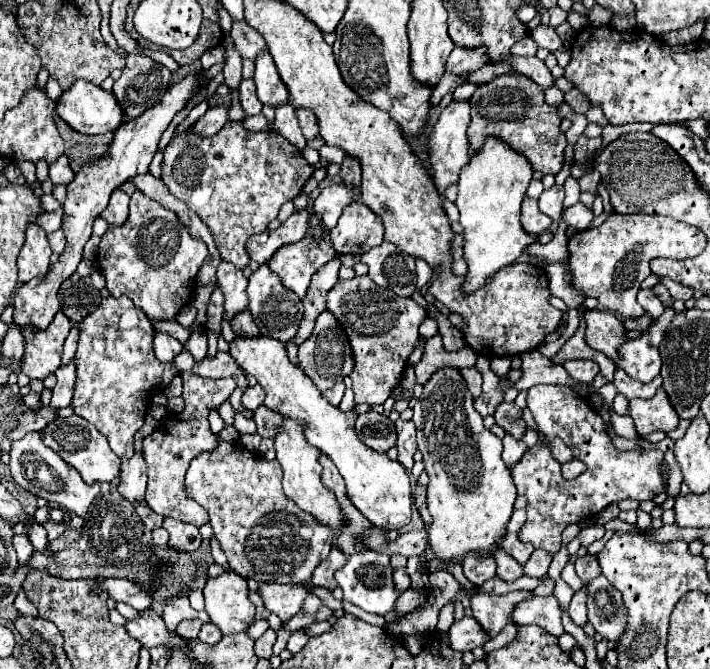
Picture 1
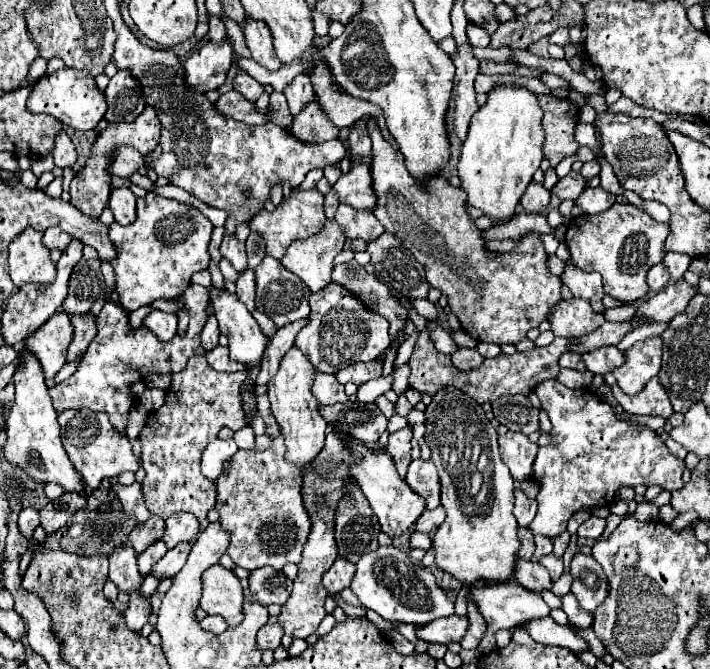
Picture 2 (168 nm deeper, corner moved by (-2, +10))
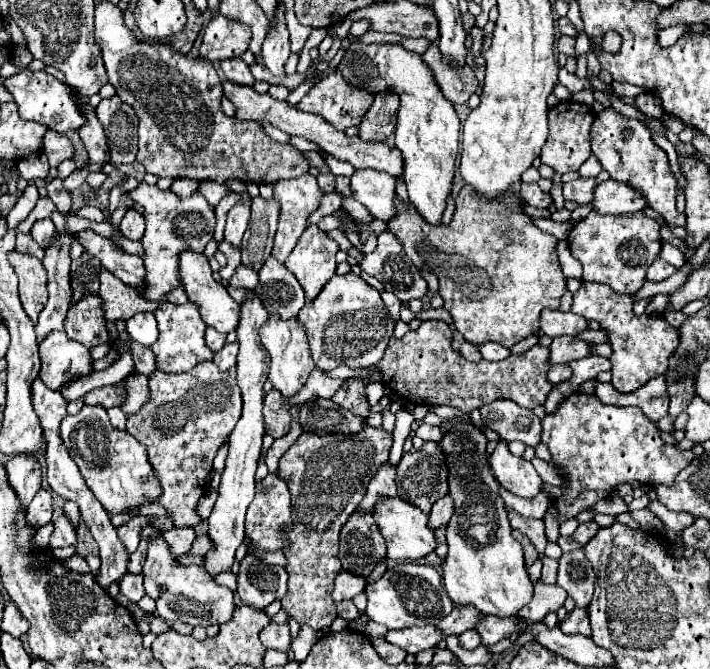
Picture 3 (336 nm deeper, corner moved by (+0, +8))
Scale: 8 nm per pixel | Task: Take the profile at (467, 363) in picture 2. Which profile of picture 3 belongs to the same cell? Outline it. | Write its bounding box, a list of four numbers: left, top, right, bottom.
[452,335,482,361]

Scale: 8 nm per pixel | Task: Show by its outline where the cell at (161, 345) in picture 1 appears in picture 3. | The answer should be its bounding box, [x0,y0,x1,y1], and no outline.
[126,311,158,347]

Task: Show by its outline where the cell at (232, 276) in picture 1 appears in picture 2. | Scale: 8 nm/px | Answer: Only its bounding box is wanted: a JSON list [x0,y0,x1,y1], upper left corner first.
[220,235,246,271]

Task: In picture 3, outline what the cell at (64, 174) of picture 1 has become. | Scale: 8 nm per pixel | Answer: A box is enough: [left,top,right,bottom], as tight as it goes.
[44,131,74,167]

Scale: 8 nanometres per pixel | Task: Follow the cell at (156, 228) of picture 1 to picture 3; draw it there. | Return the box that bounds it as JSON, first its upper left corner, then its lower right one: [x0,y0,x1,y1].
[130,183,216,303]

